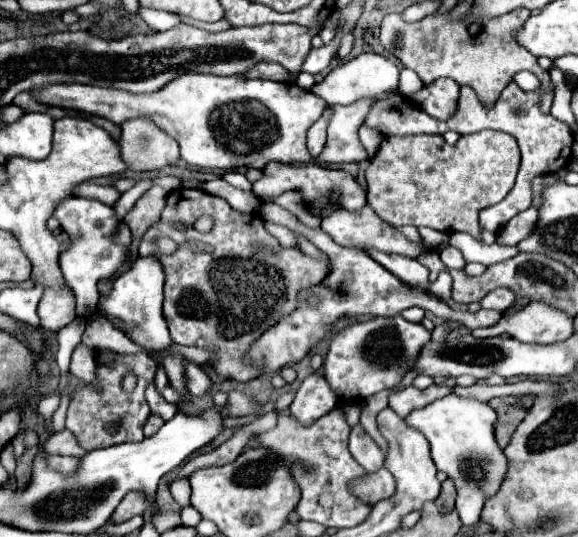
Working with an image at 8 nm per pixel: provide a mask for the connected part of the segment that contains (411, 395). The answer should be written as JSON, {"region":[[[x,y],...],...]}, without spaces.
{"region":[[[433,384],[433,386],[425,388],[425,390],[419,390],[419,388],[415,388],[415,386],[409,386],[409,388],[393,394],[393,396],[389,398],[389,406],[391,406],[401,418],[405,418],[405,416],[411,414],[413,410],[423,408],[423,406],[427,406],[427,404],[431,404],[433,400],[439,400],[439,398],[443,398],[443,396],[449,396],[451,392],[453,392],[453,388],[449,388],[449,386],[437,386],[437,384]]]}

